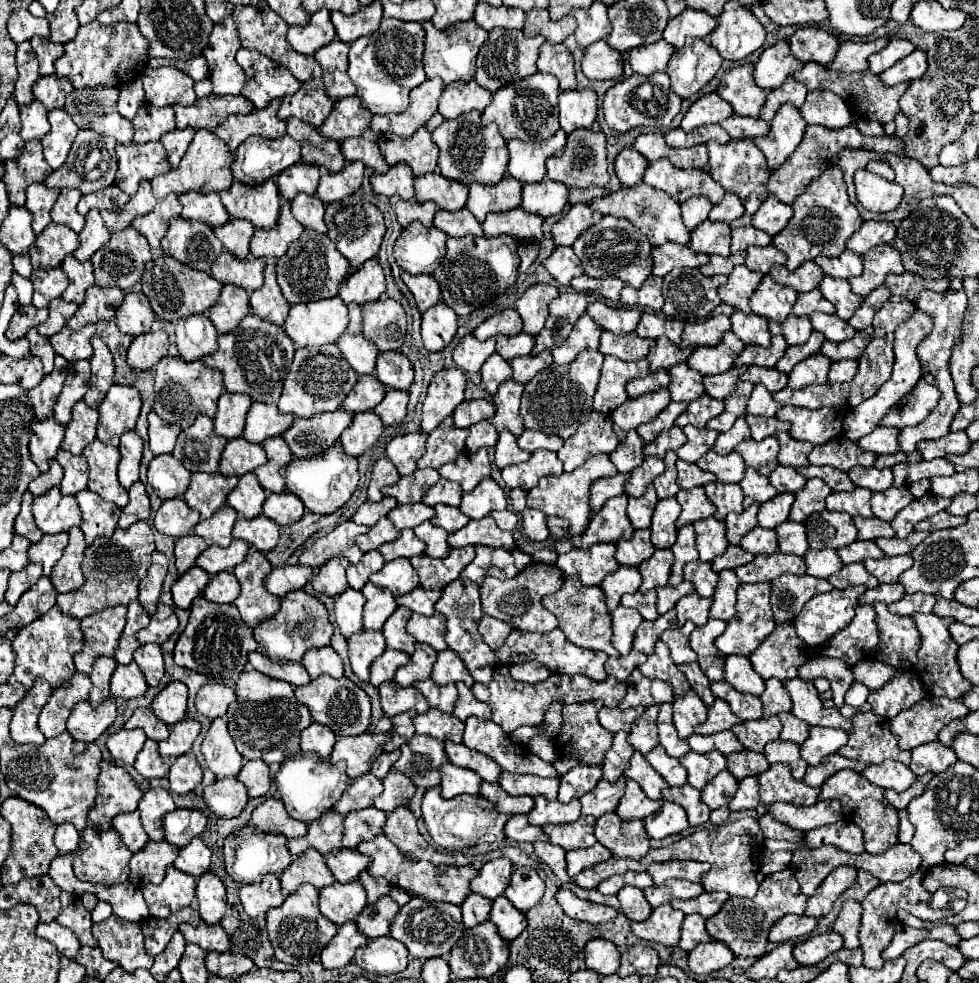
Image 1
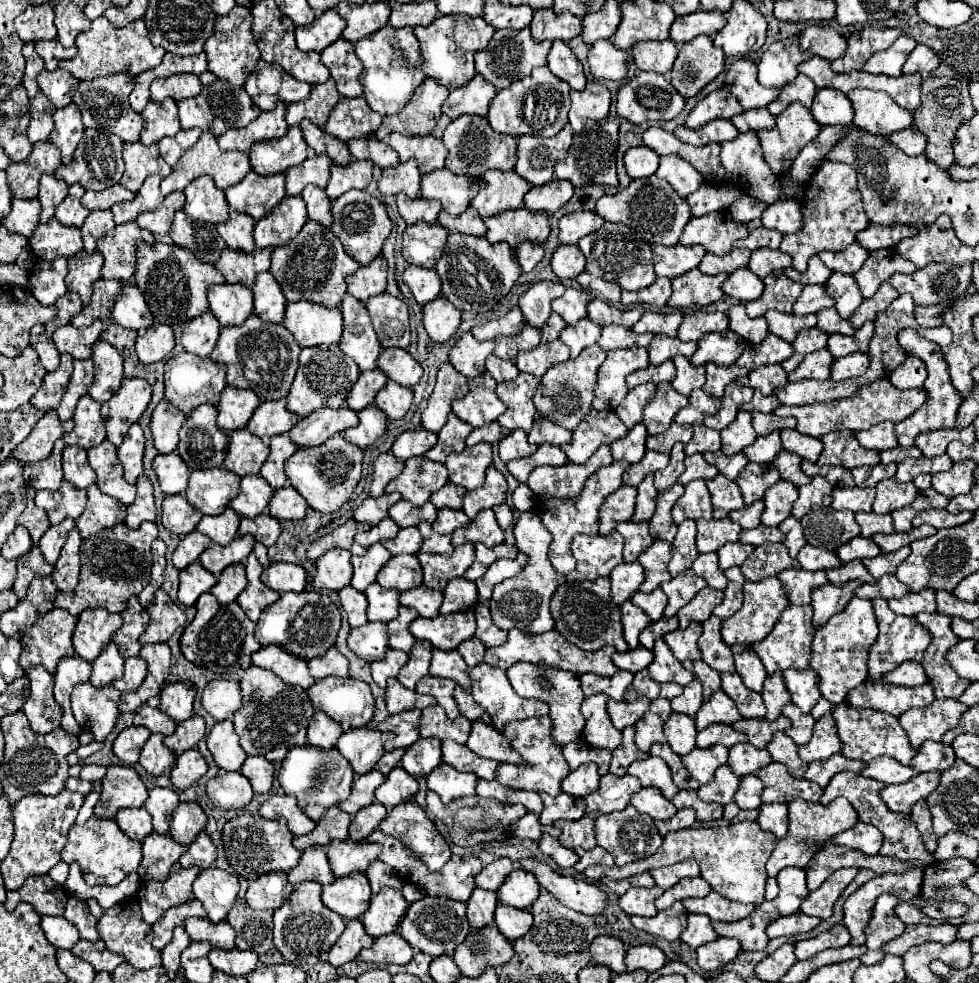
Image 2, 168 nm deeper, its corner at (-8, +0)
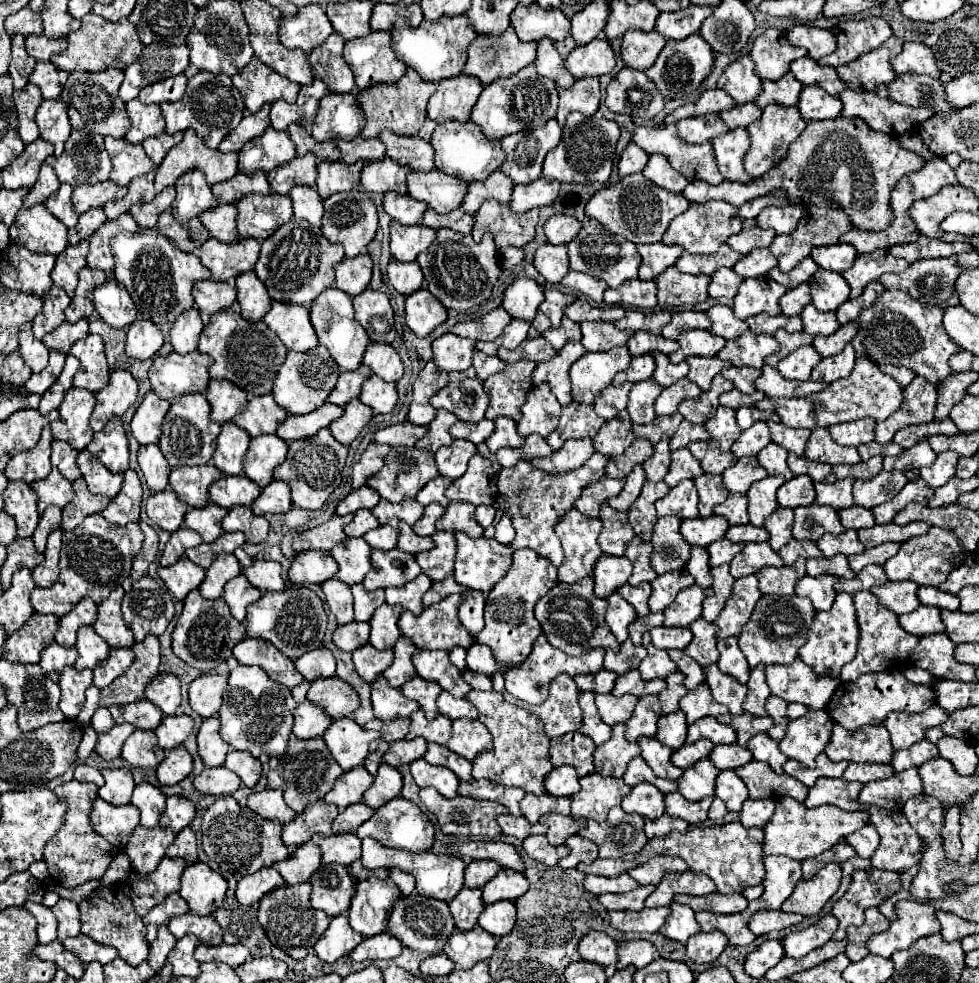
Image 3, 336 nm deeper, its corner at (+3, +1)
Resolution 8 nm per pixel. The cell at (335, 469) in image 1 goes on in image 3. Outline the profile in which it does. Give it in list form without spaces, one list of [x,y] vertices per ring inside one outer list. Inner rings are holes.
[[[321,428],[313,438],[293,440],[289,444],[289,452],[283,464],[279,464],[273,472],[275,480],[283,480],[291,486],[291,500],[295,506],[305,510],[319,510],[329,494],[341,484],[341,472],[347,458],[347,446],[337,442],[329,428]]]

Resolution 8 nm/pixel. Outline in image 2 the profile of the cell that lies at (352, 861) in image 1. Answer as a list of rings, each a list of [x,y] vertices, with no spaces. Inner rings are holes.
[[[340,841],[328,847],[328,861],[336,873],[336,877],[350,877],[352,873],[364,873],[370,863],[374,863],[380,855],[378,843],[352,843]]]

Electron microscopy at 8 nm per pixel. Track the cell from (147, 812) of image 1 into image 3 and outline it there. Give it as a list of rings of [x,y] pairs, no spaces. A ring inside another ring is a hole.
[[[149,782],[137,784],[133,790],[131,804],[135,804],[141,812],[141,826],[145,828],[159,826],[159,816],[165,810],[165,794],[157,786]]]

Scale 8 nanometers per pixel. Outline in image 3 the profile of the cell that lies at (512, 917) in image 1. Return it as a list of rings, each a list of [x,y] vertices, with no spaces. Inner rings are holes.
[[[501,900],[485,906],[485,910],[479,916],[479,926],[483,926],[495,938],[501,938],[513,930],[515,914],[517,914],[515,904],[509,900]]]

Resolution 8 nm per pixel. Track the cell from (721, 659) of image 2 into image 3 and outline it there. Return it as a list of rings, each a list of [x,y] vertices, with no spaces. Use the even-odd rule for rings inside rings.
[[[697,618],[689,626],[689,630],[693,632],[693,640],[685,648],[685,654],[691,656],[701,666],[715,664],[719,660],[719,650],[715,648],[715,642],[717,642],[717,638],[715,638],[717,626],[711,624],[711,622],[705,622],[703,618]]]

